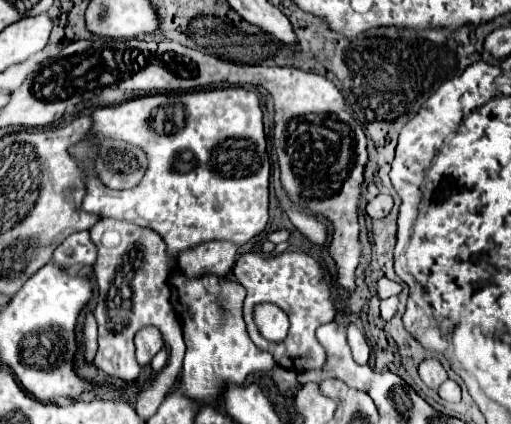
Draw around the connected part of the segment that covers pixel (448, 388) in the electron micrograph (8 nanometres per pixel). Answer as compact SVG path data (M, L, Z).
M448 379L448 381L444 381L444 383L440 385L438 395L440 395L444 401L448 401L448 403L458 403L458 401L460 401L460 387L458 387L456 381Z

